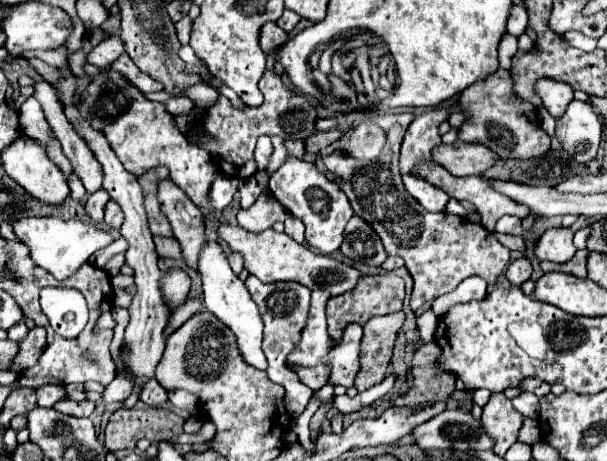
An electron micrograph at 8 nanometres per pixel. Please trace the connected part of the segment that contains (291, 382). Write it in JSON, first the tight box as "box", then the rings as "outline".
{"box":[245,275,313,417],"outline":[[[249,275],[245,281],[245,287],[251,293],[251,299],[257,303],[259,313],[263,317],[265,323],[265,331],[263,331],[263,353],[267,357],[267,375],[273,383],[279,383],[285,387],[285,407],[289,407],[289,413],[293,417],[299,417],[303,413],[303,409],[307,407],[313,391],[301,383],[299,375],[295,369],[285,365],[285,359],[289,355],[289,351],[297,345],[301,327],[305,325],[307,319],[307,311],[309,311],[309,299],[311,299],[311,289],[293,283],[293,281],[279,281],[279,283],[261,283],[255,275]]]}

